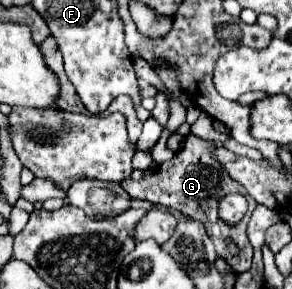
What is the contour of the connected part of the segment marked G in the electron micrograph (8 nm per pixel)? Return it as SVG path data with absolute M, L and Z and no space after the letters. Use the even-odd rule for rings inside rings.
M190 133L184 141L184 147L180 151L174 153L174 157L162 165L158 165L158 169L154 169L150 175L146 175L144 181L136 183L132 179L124 179L120 185L124 191L128 191L128 195L132 195L132 199L140 199L140 201L150 201L154 205L162 205L162 207L168 207L168 209L176 209L180 211L182 215L190 217L190 219L196 219L196 221L202 221L212 243L216 245L216 253L236 271L236 273L244 273L250 269L252 265L252 245L246 237L246 225L248 225L248 213L254 211L256 207L256 201L244 193L244 187L240 187L240 183L236 183L228 171L224 171L222 163L216 159L214 155L216 151L216 143L214 141L208 141L208 139L202 139L202 137L196 137L194 133ZM220 193L226 195L226 193L242 193L248 203L250 203L250 211L240 219L240 223L236 225L228 225L224 221L220 221L218 217L218 201L220 201ZM232 237L236 241L236 245L240 247L240 255L238 257L232 257L228 251L226 251L226 245L224 241Z

